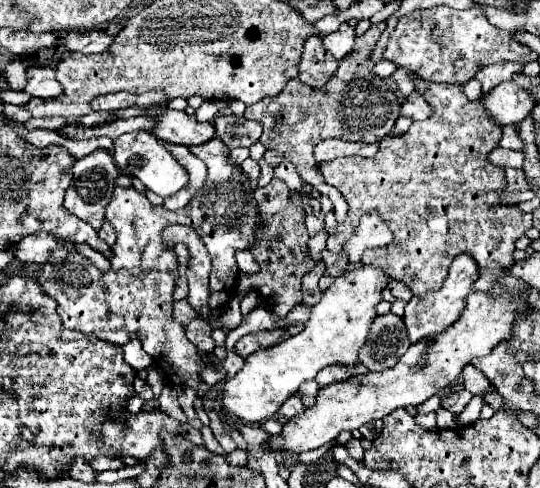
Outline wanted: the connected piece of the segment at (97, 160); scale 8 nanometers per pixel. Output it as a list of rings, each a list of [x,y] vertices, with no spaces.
[[[95,150],[89,156],[77,160],[73,164],[71,186],[69,186],[67,194],[65,194],[65,208],[73,216],[89,222],[95,230],[99,230],[103,220],[105,220],[105,208],[107,208],[107,204],[109,204],[109,200],[113,196],[117,176],[119,176],[119,166],[113,162],[113,156],[111,156],[109,150]]]

